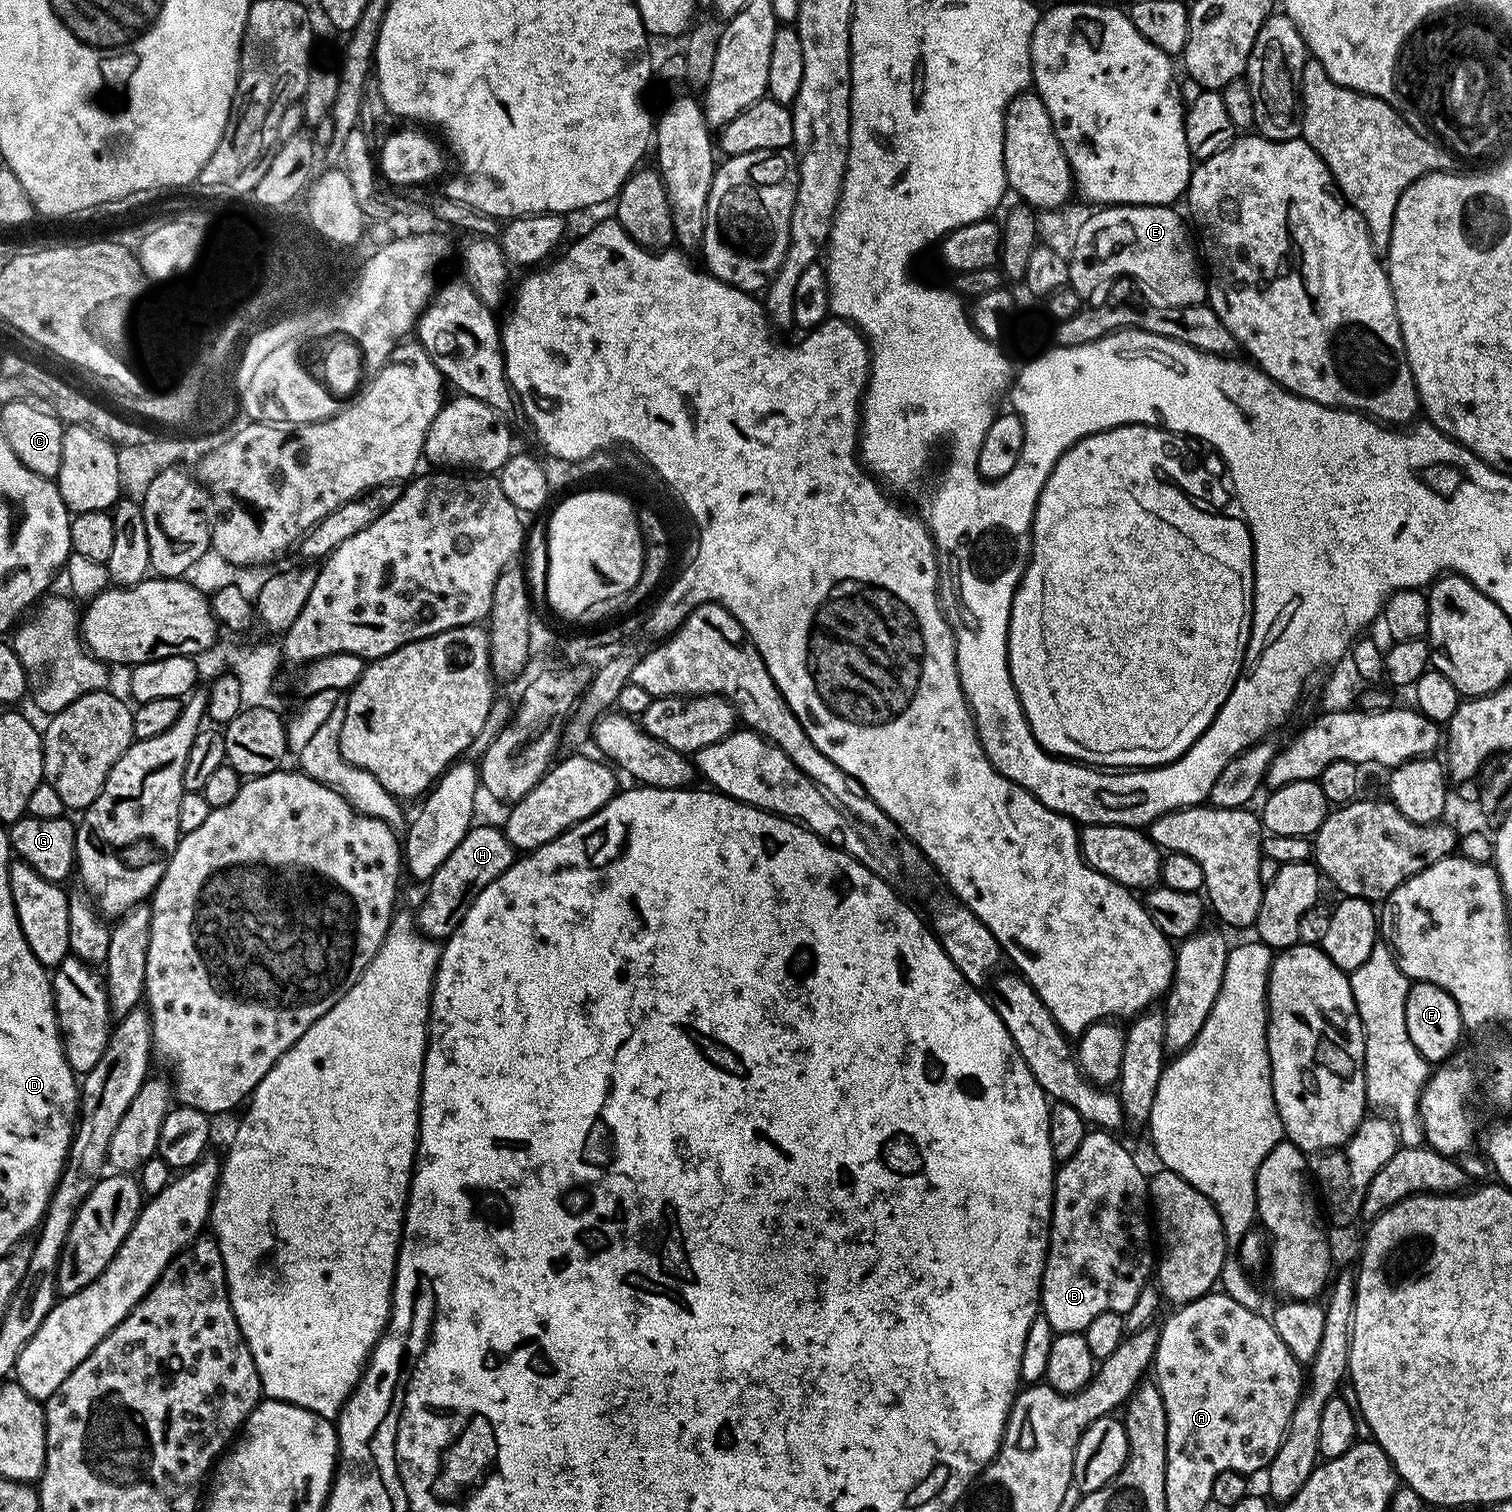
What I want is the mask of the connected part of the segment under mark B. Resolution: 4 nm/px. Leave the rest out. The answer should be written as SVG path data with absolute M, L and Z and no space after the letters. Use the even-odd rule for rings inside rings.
M1092 1130L1084 1135L1082 1138L1082 1146L1078 1146L1078 1150L1076 1153L1072 1155L1072 1157L1066 1161L1063 1161L1055 1169L1054 1172L1054 1191L1052 1194L1052 1226L1048 1230L1048 1255L1044 1257L1044 1277L1040 1280L1040 1308L1042 1309L1042 1315L1050 1322L1050 1326L1052 1327L1053 1333L1059 1334L1061 1332L1083 1332L1086 1326L1090 1326L1090 1322L1094 1322L1094 1318L1098 1318L1098 1314L1106 1314L1107 1312L1118 1312L1121 1314L1125 1314L1126 1312L1131 1310L1131 1307L1134 1304L1134 1300L1138 1298L1139 1291L1142 1290L1146 1281L1153 1275L1154 1272L1154 1259L1152 1260L1152 1256L1148 1251L1152 1248L1152 1238L1154 1242L1154 1236L1151 1232L1148 1233L1148 1226L1150 1230L1150 1220L1147 1216L1144 1217L1144 1206L1146 1210L1146 1201L1149 1199L1149 1190L1148 1190L1148 1180L1146 1179L1146 1173L1144 1174L1143 1170L1136 1165L1136 1160L1131 1156L1130 1153L1127 1152L1126 1149L1123 1148L1122 1145L1119 1144L1118 1141L1115 1140L1113 1133L1108 1130Z

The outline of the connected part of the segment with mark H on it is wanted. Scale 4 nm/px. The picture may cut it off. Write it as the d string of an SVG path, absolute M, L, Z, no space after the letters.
M479 823L470 827L458 846L450 851L450 856L427 881L428 893L425 894L420 909L415 909L414 912L417 929L430 940L447 941L462 922L466 910L470 910L476 895L486 886L490 886L490 882L499 878L512 863L512 843L499 827L491 828L488 824Z

